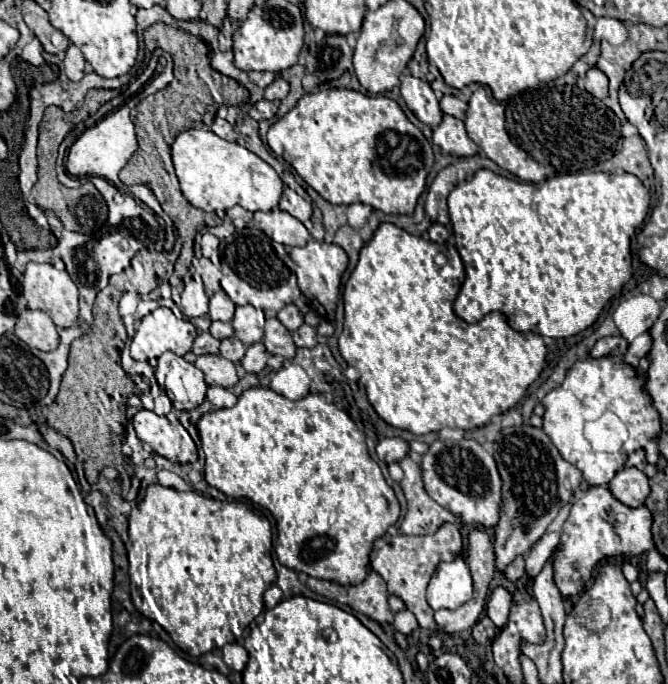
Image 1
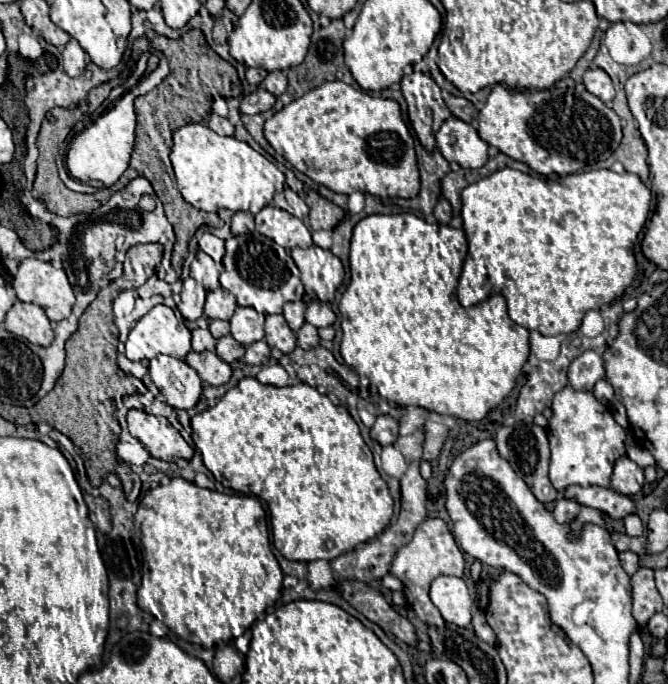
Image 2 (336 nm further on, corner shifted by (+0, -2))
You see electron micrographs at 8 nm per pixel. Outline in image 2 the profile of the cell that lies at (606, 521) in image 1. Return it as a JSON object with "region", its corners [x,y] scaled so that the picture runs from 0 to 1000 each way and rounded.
{"region":[[[855,709],[846,718],[849,730],[861,730],[870,738],[882,738],[888,744],[897,744],[909,753],[915,753],[918,759],[933,759],[942,750],[951,750],[951,738],[945,732],[945,727],[930,724],[924,718],[918,718],[915,712],[897,712],[897,709],[885,709],[885,712],[867,712],[867,709]]]}

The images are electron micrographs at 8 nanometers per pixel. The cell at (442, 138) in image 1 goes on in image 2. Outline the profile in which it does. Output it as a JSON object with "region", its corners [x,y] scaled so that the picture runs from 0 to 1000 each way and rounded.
{"region":[[[684,171],[669,174],[651,194],[654,218],[675,238],[687,238],[693,247],[714,247],[729,238],[732,212],[717,200],[705,180]]]}

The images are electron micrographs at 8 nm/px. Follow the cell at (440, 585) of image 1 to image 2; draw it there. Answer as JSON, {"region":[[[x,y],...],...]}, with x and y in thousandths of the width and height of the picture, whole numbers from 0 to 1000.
{"region":[[[660,841],[645,855],[645,879],[669,911],[699,917],[705,911],[708,876],[693,846]]]}

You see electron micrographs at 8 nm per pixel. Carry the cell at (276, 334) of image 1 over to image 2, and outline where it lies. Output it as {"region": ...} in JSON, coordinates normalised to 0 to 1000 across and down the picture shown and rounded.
{"region":[[[400,461],[397,463],[397,499],[403,507],[412,507],[424,516],[436,516],[442,510],[442,487],[433,481],[424,461]]]}

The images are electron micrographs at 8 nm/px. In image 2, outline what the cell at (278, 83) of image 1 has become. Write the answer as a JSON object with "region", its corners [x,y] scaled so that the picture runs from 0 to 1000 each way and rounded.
{"region":[[[406,104],[394,121],[391,121],[394,130],[400,130],[403,136],[409,136],[412,142],[418,142],[427,130],[430,130],[430,110],[424,104]]]}

